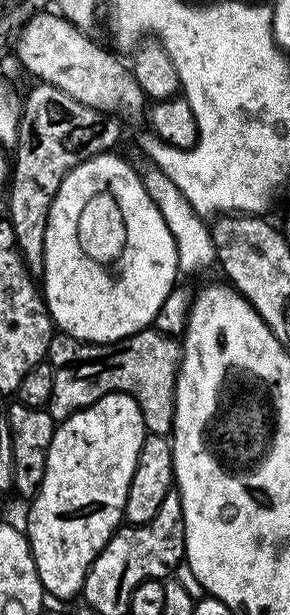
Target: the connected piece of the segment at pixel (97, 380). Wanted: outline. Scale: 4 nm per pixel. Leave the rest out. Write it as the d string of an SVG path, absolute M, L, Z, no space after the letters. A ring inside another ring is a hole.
M152 326L110 344L90 344L87 340L76 340L65 332L57 331L46 357L54 374L54 390L48 399L48 413L59 422L106 394L125 392L138 402L145 429L154 436L168 436L174 422L176 376L180 372L181 355L181 341L156 331Z

